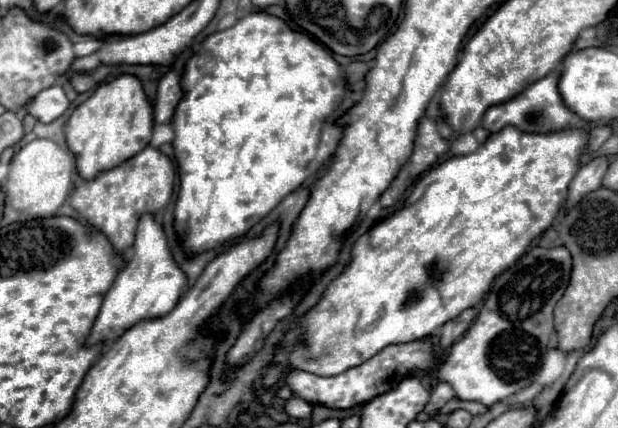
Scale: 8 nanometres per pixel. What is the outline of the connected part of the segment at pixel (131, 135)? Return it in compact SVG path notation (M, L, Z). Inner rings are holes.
M123 75L99 85L95 93L71 113L65 127L67 147L75 155L77 171L83 179L97 177L101 169L113 169L113 165L121 165L121 161L145 149L151 141L151 133L153 109L143 93L141 81L133 75Z

